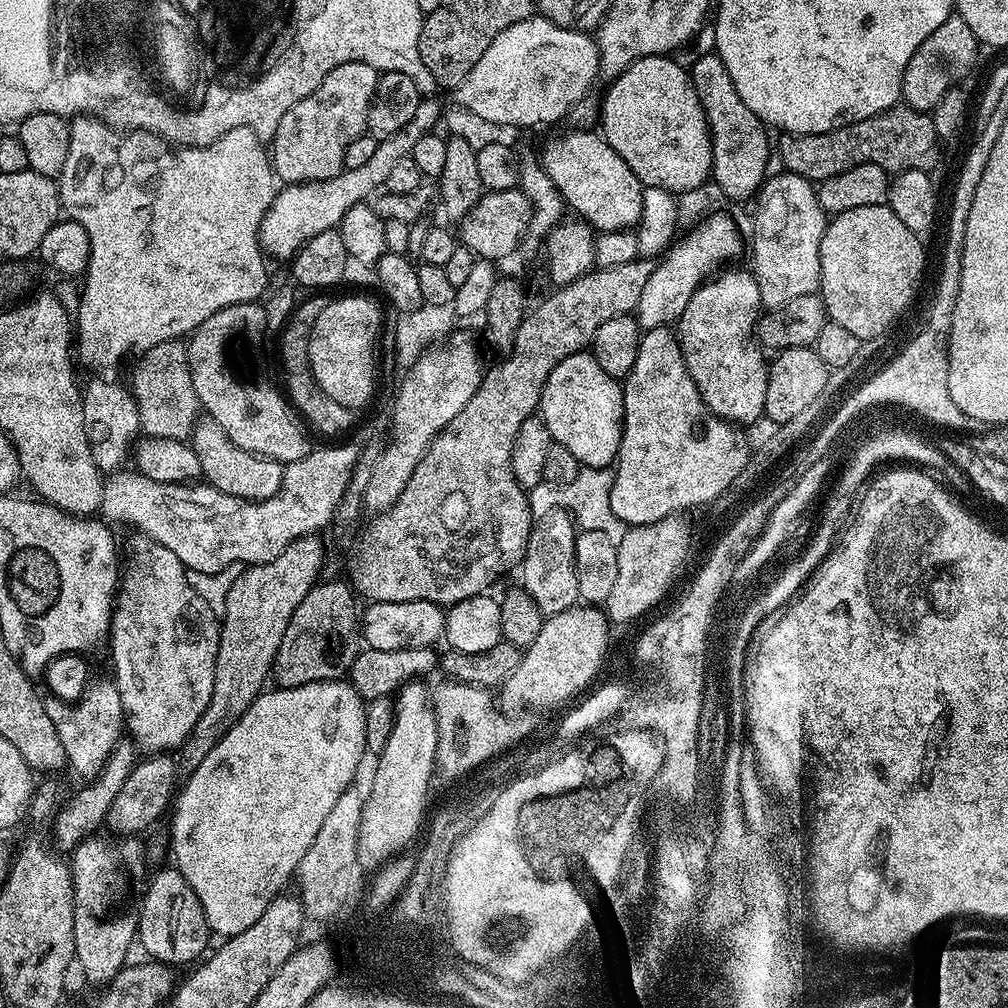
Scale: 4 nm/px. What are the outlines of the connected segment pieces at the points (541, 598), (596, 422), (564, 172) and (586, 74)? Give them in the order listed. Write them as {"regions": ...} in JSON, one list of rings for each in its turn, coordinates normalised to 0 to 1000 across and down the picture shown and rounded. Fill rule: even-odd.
{"regions":[[[[559,506],[546,507],[529,519],[518,557],[518,564],[520,563],[518,582],[526,589],[526,593],[530,593],[530,601],[534,601],[534,605],[542,613],[558,609],[576,598],[569,558],[572,531],[573,524],[567,512]]],[[[586,348],[558,355],[550,363],[536,392],[534,412],[542,419],[549,438],[562,442],[577,462],[602,464],[610,457],[619,426],[619,387],[616,378],[593,363]]],[[[594,130],[588,131],[563,131],[561,135],[552,135],[540,143],[540,152],[534,156],[540,171],[550,181],[554,192],[559,196],[561,203],[567,206],[572,215],[579,221],[587,223],[591,230],[618,230],[627,228],[635,221],[637,212],[637,192],[640,186],[635,178],[617,161],[613,149],[605,145]]],[[[532,14],[518,22],[508,23],[497,34],[491,36],[470,67],[453,86],[448,95],[455,106],[493,127],[512,125],[526,127],[536,122],[548,123],[558,118],[580,95],[587,79],[594,74],[595,52],[590,39],[574,29],[555,27],[539,16]]]]}

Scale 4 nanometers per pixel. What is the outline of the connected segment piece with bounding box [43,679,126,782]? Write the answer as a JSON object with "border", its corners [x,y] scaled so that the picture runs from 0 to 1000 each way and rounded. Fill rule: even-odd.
{"border":[[[110,674],[100,679],[88,678],[82,690],[74,697],[67,697],[56,690],[43,691],[46,709],[54,716],[54,724],[58,724],[58,733],[62,736],[62,744],[65,744],[66,761],[72,762],[84,775],[92,775],[105,760],[113,744],[125,726],[123,701],[114,678]]]}

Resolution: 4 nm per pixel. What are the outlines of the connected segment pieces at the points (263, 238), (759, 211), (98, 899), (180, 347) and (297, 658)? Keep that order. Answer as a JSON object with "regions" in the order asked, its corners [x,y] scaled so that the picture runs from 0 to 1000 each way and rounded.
{"regions":[[[[431,97],[420,98],[415,109],[412,110],[412,116],[407,117],[407,121],[395,133],[380,136],[373,144],[370,156],[358,164],[351,167],[342,167],[340,170],[332,174],[331,177],[321,178],[319,181],[300,182],[283,184],[274,191],[273,197],[270,198],[268,208],[264,210],[264,215],[260,218],[260,224],[257,225],[258,244],[267,255],[278,256],[282,259],[288,258],[294,253],[296,247],[311,234],[330,229],[338,220],[339,215],[342,214],[344,208],[348,204],[353,204],[362,201],[367,195],[370,195],[379,186],[387,175],[388,168],[392,166],[392,162],[396,158],[408,154],[412,142],[423,134],[426,134],[432,127],[430,127],[438,115],[438,106],[432,100]]],[[[781,169],[759,178],[750,202],[750,219],[746,222],[746,275],[752,280],[754,301],[759,307],[774,306],[784,296],[807,293],[813,284],[813,241],[819,225],[819,212],[810,195],[807,180]]],[[[92,827],[92,828],[87,829],[86,832],[83,832],[82,834],[80,834],[80,836],[76,838],[75,841],[72,841],[71,844],[69,845],[69,860],[71,863],[71,886],[73,887],[73,942],[75,943],[73,952],[74,952],[74,955],[79,956],[81,958],[81,962],[85,962],[85,970],[87,971],[88,977],[91,977],[91,978],[102,978],[102,977],[107,976],[128,955],[129,949],[127,949],[127,943],[130,942],[131,937],[133,940],[133,934],[136,932],[136,929],[137,929],[137,881],[135,885],[135,876],[137,876],[139,872],[141,872],[140,874],[144,872],[144,869],[143,869],[143,841],[141,838],[138,837],[137,835],[138,832],[136,832],[135,829],[120,829],[120,828],[115,828],[115,827],[106,827],[107,829],[101,829],[101,828],[102,827]]],[[[170,337],[153,343],[136,357],[139,358],[131,369],[129,387],[135,395],[140,430],[158,437],[186,438],[194,418],[200,413],[200,402],[192,383],[186,344],[179,337]]],[[[318,574],[292,605],[288,621],[284,621],[284,629],[280,629],[274,655],[270,658],[269,670],[279,684],[298,682],[302,678],[317,678],[320,675],[337,675],[348,668],[351,653],[359,646],[359,611],[355,603],[353,607],[354,588],[350,580],[344,574],[341,575]]]]}

